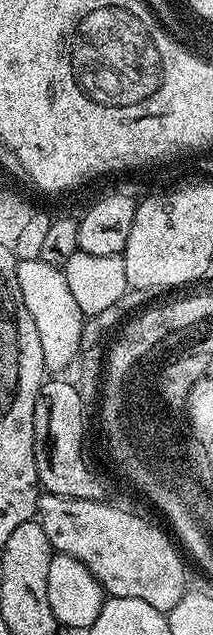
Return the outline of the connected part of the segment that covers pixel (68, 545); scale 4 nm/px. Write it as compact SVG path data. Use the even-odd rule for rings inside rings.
M45 493L38 498L37 519L54 550L83 562L108 596L142 599L164 613L173 610L189 587L178 546L165 529L103 502Z

